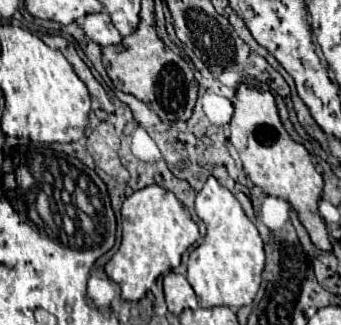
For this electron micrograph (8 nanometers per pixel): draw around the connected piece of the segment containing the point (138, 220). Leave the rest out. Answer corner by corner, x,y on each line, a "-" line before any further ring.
150,185
130,195
122,205
122,243
106,263
106,275
120,285
122,299
140,301
154,281
180,265
182,253
198,241
198,225
174,193
160,185

